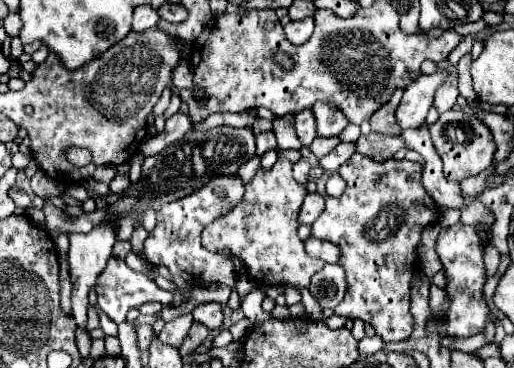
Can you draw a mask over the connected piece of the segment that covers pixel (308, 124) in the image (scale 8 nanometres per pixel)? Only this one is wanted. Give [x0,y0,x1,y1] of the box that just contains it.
[294,109,318,147]

